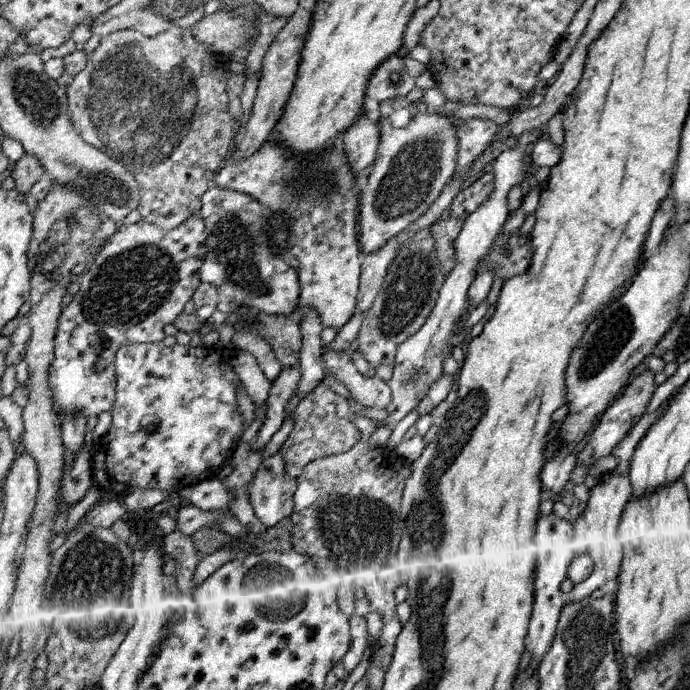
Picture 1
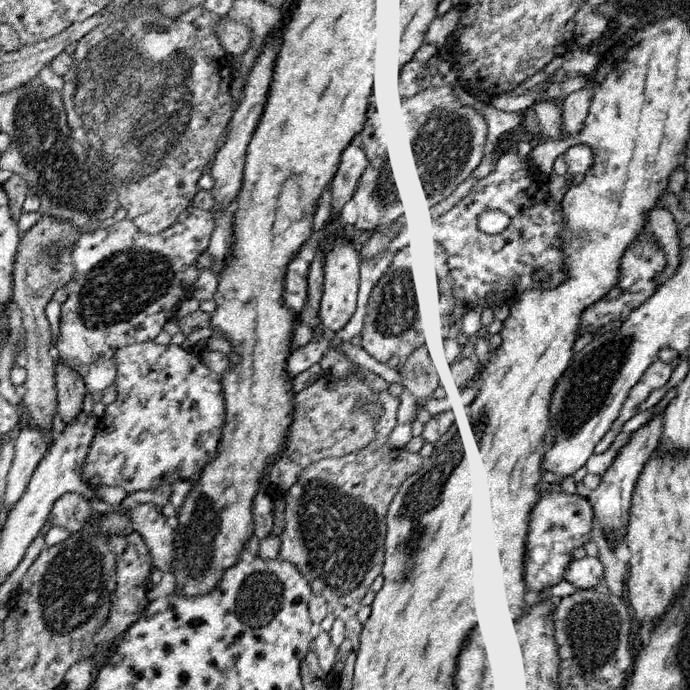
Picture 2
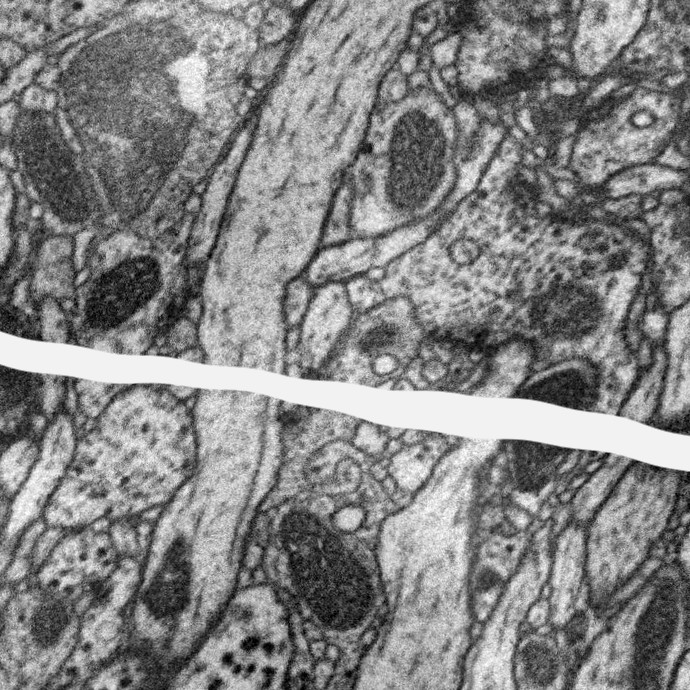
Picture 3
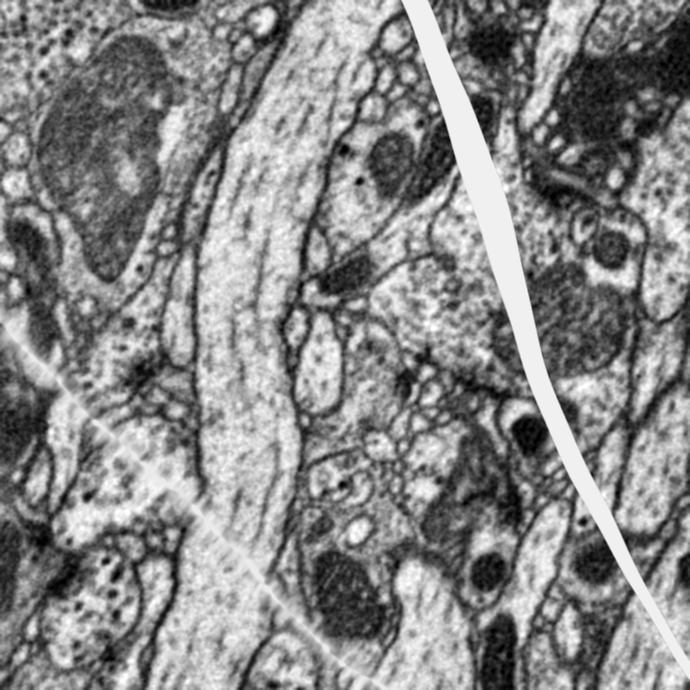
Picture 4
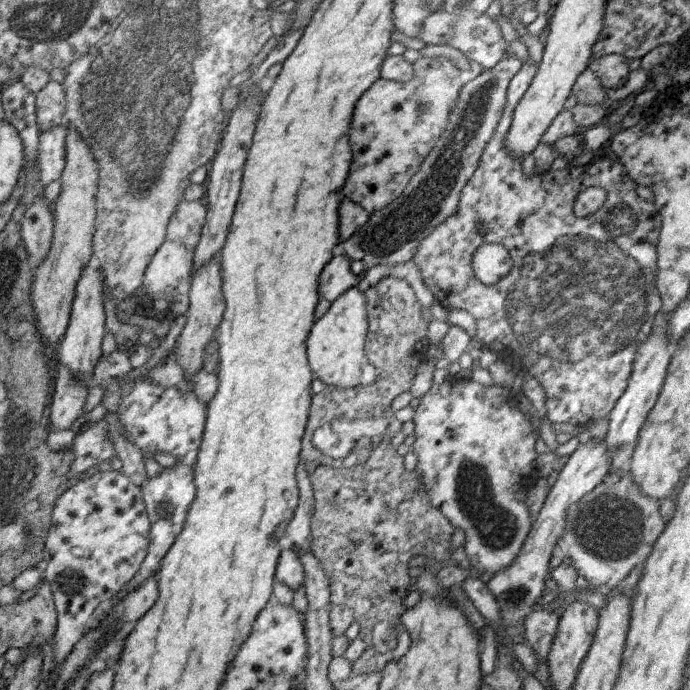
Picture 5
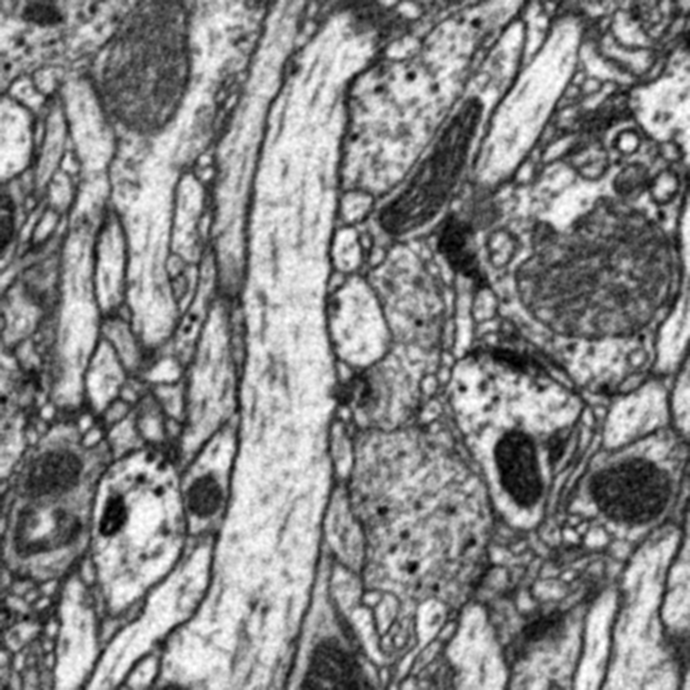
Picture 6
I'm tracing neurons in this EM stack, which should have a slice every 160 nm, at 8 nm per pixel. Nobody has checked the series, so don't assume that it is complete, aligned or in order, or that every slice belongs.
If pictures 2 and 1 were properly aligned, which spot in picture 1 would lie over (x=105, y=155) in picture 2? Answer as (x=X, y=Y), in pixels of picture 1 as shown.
(x=113, y=157)

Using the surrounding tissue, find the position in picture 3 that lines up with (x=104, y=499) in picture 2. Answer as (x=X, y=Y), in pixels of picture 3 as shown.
(x=81, y=534)

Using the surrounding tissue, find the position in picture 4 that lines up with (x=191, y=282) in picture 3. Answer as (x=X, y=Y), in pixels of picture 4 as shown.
(x=178, y=329)

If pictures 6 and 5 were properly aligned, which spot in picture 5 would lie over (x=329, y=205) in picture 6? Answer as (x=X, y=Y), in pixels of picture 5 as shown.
(x=318, y=229)

